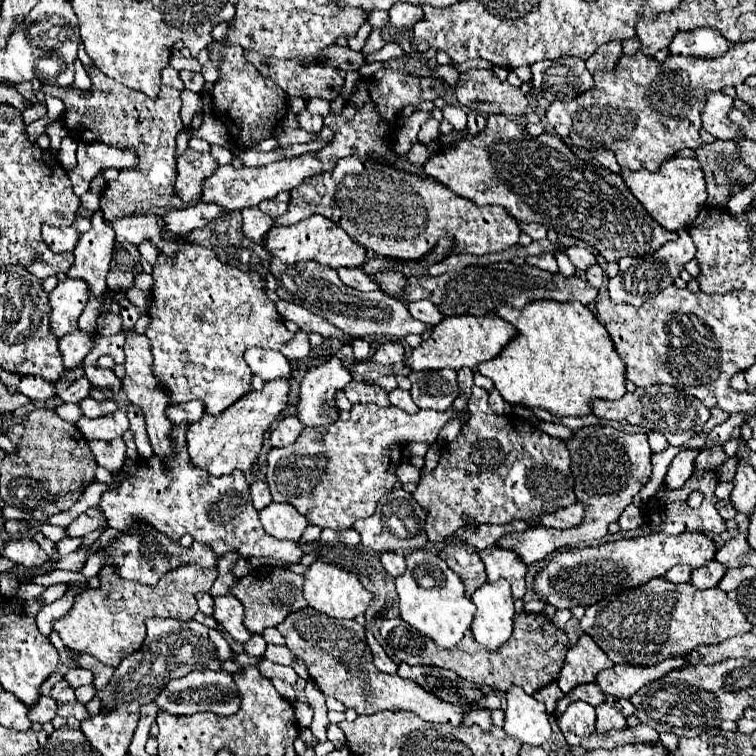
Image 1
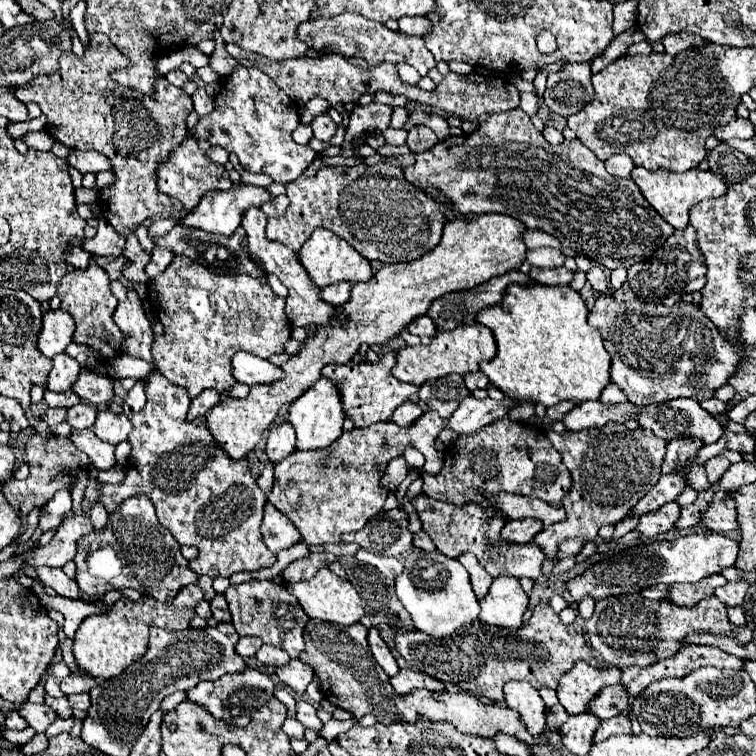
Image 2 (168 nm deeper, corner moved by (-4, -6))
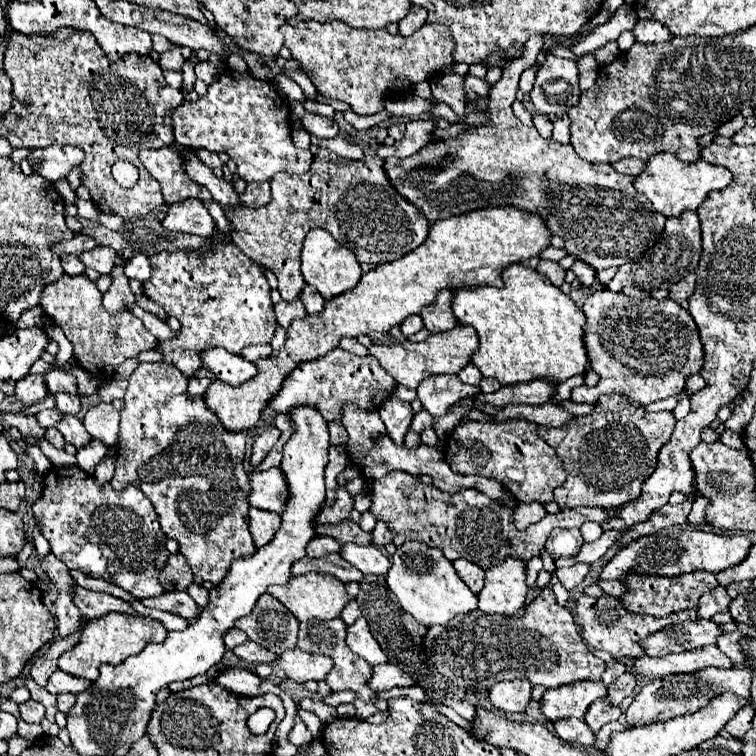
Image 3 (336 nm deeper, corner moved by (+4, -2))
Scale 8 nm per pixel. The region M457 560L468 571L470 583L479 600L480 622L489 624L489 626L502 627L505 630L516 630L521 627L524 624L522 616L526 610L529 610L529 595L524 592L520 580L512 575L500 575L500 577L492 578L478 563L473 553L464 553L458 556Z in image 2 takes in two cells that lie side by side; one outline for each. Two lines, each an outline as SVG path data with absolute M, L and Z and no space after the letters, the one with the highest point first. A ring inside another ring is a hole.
M464 553L458 556L457 560L468 571L470 583L472 584L476 598L478 600L483 599L484 595L488 593L490 585L493 583L493 578L478 563L473 553Z
M500 575L493 578L488 593L479 603L481 623L516 630L524 624L522 616L529 610L529 595L524 592L518 578Z

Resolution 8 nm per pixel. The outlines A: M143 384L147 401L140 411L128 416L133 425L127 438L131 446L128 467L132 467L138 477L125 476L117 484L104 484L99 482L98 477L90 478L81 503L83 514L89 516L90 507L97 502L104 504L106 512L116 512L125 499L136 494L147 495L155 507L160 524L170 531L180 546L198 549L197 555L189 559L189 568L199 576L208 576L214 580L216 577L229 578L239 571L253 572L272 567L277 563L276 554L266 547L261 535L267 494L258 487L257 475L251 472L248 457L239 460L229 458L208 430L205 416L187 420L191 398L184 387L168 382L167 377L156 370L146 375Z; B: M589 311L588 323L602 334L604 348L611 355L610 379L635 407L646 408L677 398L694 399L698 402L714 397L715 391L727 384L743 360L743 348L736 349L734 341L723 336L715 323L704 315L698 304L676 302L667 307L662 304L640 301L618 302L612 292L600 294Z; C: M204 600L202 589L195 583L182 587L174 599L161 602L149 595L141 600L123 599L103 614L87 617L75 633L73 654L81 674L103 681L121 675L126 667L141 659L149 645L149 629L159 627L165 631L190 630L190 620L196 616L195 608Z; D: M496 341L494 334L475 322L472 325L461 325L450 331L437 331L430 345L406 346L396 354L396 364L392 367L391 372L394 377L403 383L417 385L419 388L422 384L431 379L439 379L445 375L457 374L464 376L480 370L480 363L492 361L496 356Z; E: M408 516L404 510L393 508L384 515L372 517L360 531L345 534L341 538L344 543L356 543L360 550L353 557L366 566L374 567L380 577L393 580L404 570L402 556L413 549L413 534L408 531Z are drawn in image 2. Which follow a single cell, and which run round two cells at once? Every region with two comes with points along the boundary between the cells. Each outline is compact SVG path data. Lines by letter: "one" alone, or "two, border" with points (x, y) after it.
A: one
B: one
C: one
D: one
E: two, border (361, 548), (376, 554), (394, 556), (401, 559)

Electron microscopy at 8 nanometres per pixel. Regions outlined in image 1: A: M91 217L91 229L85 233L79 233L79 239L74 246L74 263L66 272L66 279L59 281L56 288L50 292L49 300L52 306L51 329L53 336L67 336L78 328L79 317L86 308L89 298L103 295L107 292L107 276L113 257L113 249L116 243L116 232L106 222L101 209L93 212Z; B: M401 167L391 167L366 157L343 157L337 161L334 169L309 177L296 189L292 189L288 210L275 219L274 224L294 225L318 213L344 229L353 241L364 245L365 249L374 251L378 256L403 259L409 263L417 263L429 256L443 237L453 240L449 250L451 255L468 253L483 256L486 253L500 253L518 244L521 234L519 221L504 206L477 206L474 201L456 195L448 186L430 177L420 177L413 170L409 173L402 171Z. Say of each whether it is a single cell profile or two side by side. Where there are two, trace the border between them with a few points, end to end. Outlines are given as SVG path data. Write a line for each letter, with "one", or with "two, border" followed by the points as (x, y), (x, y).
A: two, border (67, 276), (82, 279), (89, 289), (89, 297)
B: one

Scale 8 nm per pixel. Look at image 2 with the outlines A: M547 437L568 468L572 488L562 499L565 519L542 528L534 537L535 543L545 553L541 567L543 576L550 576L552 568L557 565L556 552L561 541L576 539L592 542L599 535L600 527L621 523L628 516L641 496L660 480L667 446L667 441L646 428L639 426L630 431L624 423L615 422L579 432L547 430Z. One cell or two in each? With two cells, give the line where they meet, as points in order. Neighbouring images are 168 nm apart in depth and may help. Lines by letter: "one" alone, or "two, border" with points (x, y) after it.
A: one

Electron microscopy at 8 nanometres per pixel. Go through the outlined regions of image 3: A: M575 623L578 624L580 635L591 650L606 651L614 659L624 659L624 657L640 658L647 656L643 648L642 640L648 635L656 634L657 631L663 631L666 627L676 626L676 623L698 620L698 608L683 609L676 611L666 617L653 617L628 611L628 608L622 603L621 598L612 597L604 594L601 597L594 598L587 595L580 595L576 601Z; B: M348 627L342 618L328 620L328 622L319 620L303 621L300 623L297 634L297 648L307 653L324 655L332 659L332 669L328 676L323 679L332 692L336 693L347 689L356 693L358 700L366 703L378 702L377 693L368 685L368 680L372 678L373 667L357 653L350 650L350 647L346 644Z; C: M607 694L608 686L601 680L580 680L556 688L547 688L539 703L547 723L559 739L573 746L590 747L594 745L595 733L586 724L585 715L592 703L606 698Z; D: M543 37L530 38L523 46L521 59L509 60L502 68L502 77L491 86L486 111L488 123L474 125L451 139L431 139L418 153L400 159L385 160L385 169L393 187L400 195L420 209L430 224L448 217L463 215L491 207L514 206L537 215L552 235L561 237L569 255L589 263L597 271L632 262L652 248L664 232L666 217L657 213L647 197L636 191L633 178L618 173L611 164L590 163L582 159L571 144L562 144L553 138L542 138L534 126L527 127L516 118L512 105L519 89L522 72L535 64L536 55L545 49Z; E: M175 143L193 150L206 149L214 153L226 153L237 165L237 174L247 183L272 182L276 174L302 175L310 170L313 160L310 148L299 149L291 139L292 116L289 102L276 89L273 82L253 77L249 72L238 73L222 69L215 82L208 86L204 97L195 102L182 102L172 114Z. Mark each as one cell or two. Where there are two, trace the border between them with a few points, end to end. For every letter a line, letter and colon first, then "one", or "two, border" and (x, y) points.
A: one
B: one
C: two, border (584, 720), (574, 717), (556, 718), (548, 723)
D: one
E: one

